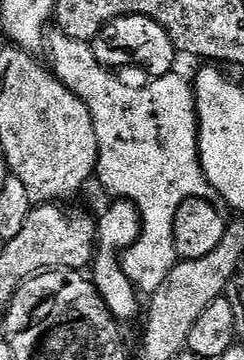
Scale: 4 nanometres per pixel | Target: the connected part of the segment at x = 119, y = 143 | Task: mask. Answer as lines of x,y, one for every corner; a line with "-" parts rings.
53,30
47,36
47,53
49,52
48,67
58,80
62,80
70,90
79,97
87,106
87,110
91,114
91,122
95,130
95,138
97,139
97,171
95,173
96,183
101,183
113,198
118,200
127,200
138,208
138,214
141,216
141,232
138,234
138,240
120,254
120,264
127,278
130,279
138,293
152,294
155,290
159,290
159,286
163,286
163,278
167,278
167,274
171,274
171,270
177,265
178,255
171,250
173,242
173,223
175,222
175,214
179,210
179,206
184,200
190,200
198,196
204,200
210,199
214,195
213,187
207,182
207,178
201,169
201,159
197,153
197,109
193,102
193,89
188,79
177,76
178,74
170,74
167,76
159,76
150,79
150,84
145,84
142,88
132,88
129,84
124,84
121,80
116,80
114,73
108,68
103,68
101,63
95,58
92,47
86,41
76,40
70,36
64,36
62,32

